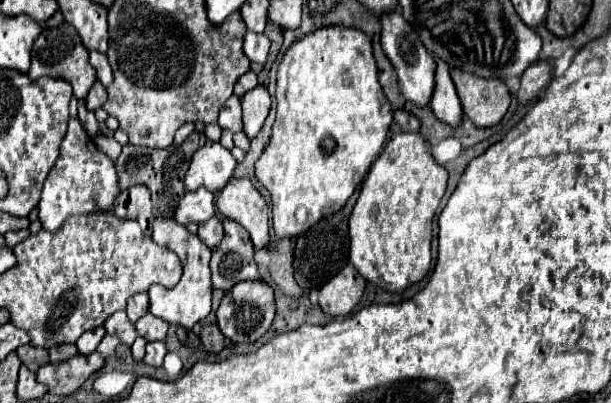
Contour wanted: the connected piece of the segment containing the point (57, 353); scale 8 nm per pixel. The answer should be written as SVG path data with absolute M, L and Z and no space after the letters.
M62 344L62 346L50 348L48 354L50 354L50 362L56 364L56 362L60 362L60 360L68 360L70 356L76 356L78 350L76 350L74 344Z

